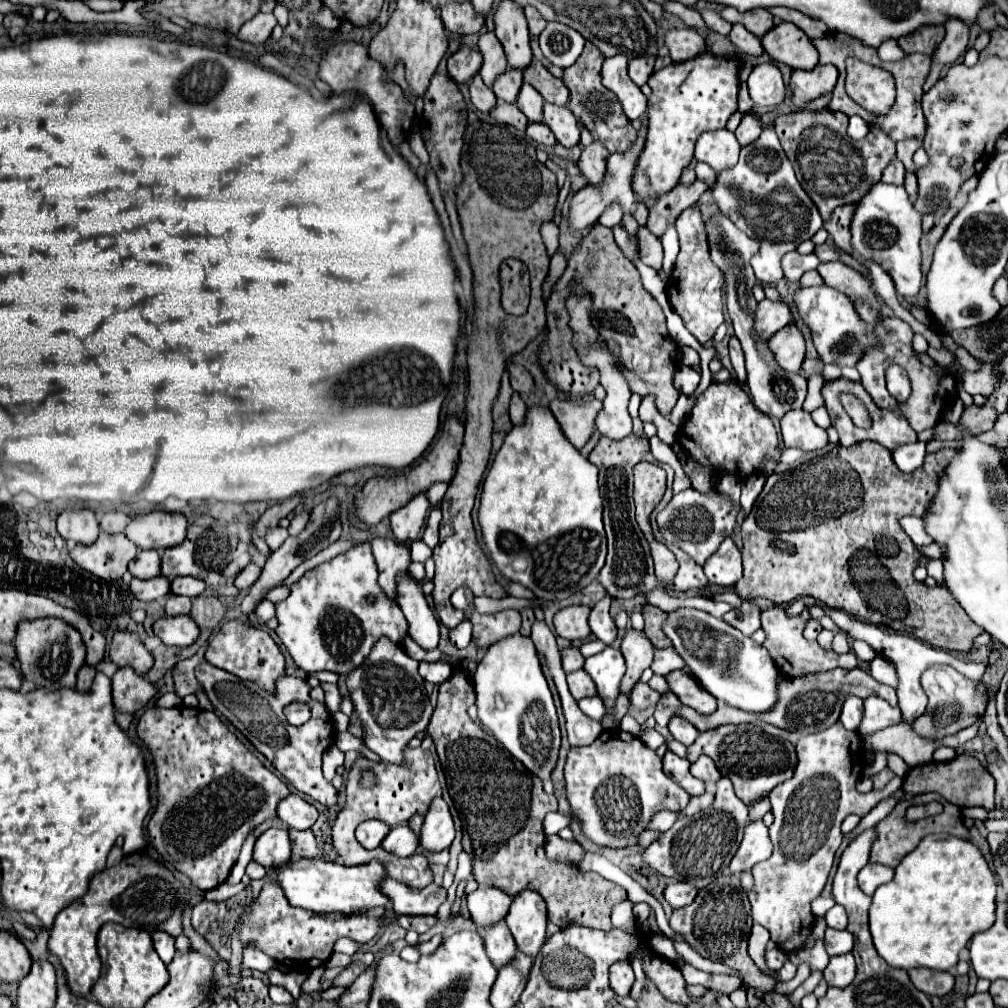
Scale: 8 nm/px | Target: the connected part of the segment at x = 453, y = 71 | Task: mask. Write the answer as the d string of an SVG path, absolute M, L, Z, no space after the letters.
M460 47L450 59L448 59L448 73L456 83L468 83L482 67L480 53L476 49Z

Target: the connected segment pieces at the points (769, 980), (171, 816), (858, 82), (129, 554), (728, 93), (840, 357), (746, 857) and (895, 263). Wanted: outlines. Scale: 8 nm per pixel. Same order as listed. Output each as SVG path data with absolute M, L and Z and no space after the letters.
M722 875L716 879L716 883L704 887L698 891L692 905L676 909L670 917L670 927L674 933L682 935L684 941L696 949L702 957L708 957L712 961L720 961L746 977L744 981L748 987L754 987L758 991L774 991L774 977L762 973L756 963L750 959L746 951L746 941L752 929L752 915L750 915L750 903L748 895L740 885L740 879L736 875Z
M148 707L138 721L136 735L148 747L156 765L158 805L150 817L150 843L176 871L186 875L200 891L222 885L238 859L244 837L266 817L276 817L276 805L290 795L288 785L268 771L260 759L220 721L216 713L198 707Z
M856 57L846 59L846 93L866 111L886 115L896 99L896 85L892 73L868 65Z
M100 531L94 545L76 545L70 555L80 567L100 579L120 579L130 559L134 559L136 547L124 535Z
M702 53L696 59L690 59L684 63L672 63L650 77L648 85L652 87L652 95L648 97L648 135L646 135L644 149L638 157L636 171L632 175L632 189L634 189L636 201L650 205L660 195L672 191L680 183L682 171L694 159L694 143L700 137L700 133L726 127L726 121L738 109L738 83L740 83L738 71L740 71L738 57L724 59L712 53Z
M826 285L798 289L794 293L794 305L796 305L802 321L808 325L808 329L812 333L814 347L824 363L854 367L854 363L858 363L858 359L866 351L866 347L878 343L878 339L872 333L872 327L856 315L852 301L836 289L830 289Z
M762 819L752 821L744 829L744 839L730 861L732 873L742 873L746 869L752 869L756 863L768 859L772 855L772 841L768 837L768 827L762 823Z
M878 181L858 203L852 215L850 231L852 231L852 247L866 261L878 263L896 283L896 291L902 297L918 295L922 287L922 271L920 271L920 227L922 215L912 207L908 193L902 185L890 185Z

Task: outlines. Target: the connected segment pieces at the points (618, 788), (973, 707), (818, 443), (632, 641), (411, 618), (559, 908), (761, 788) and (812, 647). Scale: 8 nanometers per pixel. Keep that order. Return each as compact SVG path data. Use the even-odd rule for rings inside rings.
M606 729L592 745L572 747L564 777L572 817L582 823L588 839L612 849L636 845L638 833L646 829L648 819L656 811L682 811L690 799L690 795L662 771L662 759L650 747L638 737L618 729Z
M934 665L934 667L926 669L922 675L922 689L928 693L928 705L936 705L936 707L928 709L924 715L920 715L912 723L914 733L918 733L922 739L928 739L928 741L942 741L944 737L954 735L954 733L974 725L984 715L988 699L990 699L988 685L982 683L984 695L978 695L978 685L980 685L980 681L968 679L948 665Z
M798 409L798 411L788 411L780 419L780 429L782 429L782 445L784 447L794 447L802 451L816 451L822 449L828 443L828 435L824 429L820 429L810 413Z
M628 629L622 639L622 655L626 659L626 675L622 679L622 693L630 693L644 669L654 661L654 647L650 639L636 629Z
M408 571L396 579L396 603L408 621L408 635L420 647L434 649L440 639L440 623L422 593L422 583Z
M460 667L440 685L438 705L430 719L428 731L434 739L436 753L446 775L448 793L462 821L462 847L472 857L474 879L480 885L498 887L510 897L524 889L540 893L548 905L548 919L560 929L568 925L612 929L610 911L616 903L626 899L626 891L598 873L584 873L576 865L554 863L546 857L542 819L546 813L558 809L556 797L544 793L540 779L528 773L520 761L508 755L496 739L488 737L488 733L484 733L468 717L468 707L472 703L472 677ZM464 741L472 741L472 747L480 743L480 753L468 753Z
M744 723L742 725L722 725L718 729L700 733L698 739L694 741L694 745L688 747L688 761L694 763L702 753L708 755L716 763L718 771L732 781L736 795L746 805L752 805L752 803L768 797L768 793L776 785L784 783L792 777L794 767L796 767L796 751L790 741L772 737L772 735L764 733L760 727L744 725Z
M770 607L770 609L762 611L762 629L766 631L764 647L768 649L768 653L772 655L774 663L778 665L778 669L784 677L804 677L810 673L830 671L836 667L842 667L842 669L856 667L856 655L852 651L848 651L846 655L838 655L834 651L822 649L818 645L818 641L808 641L802 635L804 627L806 627L806 619L802 619L800 615L790 617L790 615L786 615L786 611L782 607Z

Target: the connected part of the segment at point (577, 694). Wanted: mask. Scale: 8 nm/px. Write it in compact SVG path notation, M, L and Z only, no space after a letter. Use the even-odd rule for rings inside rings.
M578 669L574 673L568 673L568 687L570 687L570 693L572 693L572 697L576 701L582 699L582 697L598 695L596 693L596 687L594 687L594 681L590 679L590 675L584 669Z

